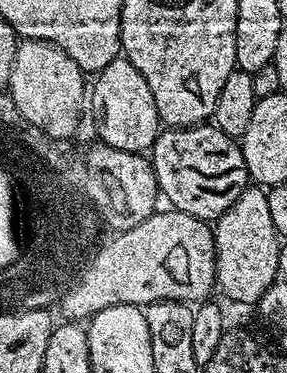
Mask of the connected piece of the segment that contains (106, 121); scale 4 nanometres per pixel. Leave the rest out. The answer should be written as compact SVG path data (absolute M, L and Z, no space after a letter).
M118 56L94 78L95 86L89 89L89 117L95 120L98 140L121 151L146 154L161 132L157 115L157 103L153 103L153 91L145 83L145 75L129 63L125 56Z

